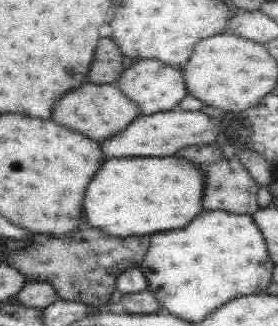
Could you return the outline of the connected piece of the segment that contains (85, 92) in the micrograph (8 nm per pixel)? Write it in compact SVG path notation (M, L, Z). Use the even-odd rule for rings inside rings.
M87 80L77 88L67 91L55 104L51 119L70 130L82 133L84 136L95 140L97 143L111 140L113 136L121 134L131 122L141 116L141 112L127 95L124 95L115 84L97 84Z

